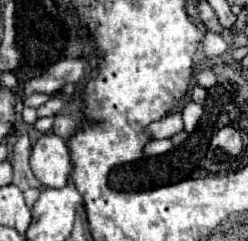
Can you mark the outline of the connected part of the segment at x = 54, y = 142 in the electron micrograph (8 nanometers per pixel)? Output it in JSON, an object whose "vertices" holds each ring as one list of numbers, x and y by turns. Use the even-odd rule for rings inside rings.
{"vertices":[[47,133,43,135,31,153,31,169,43,187,61,189,67,185,73,171,71,151,63,137]]}

